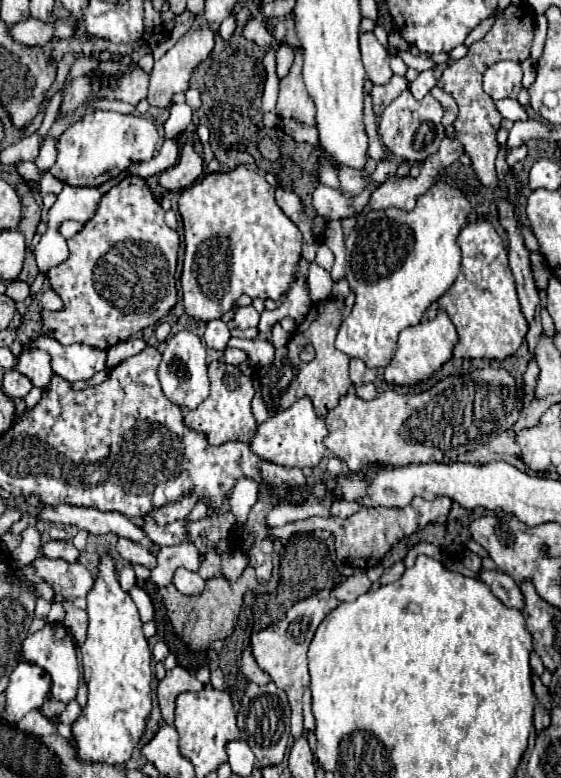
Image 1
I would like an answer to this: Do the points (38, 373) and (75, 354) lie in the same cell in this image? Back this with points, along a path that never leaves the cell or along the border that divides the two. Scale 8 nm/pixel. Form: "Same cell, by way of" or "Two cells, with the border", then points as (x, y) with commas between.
Two cells, with the border (23, 352), (35, 349), (46, 351), (50, 355), (51, 369), (53, 370), (54, 374)

